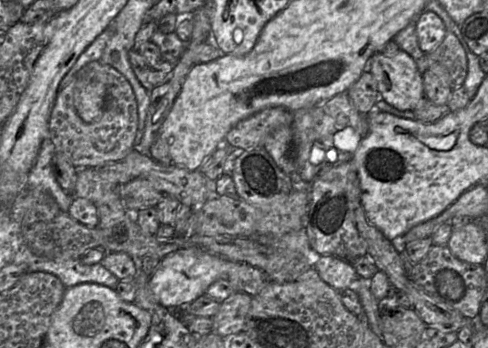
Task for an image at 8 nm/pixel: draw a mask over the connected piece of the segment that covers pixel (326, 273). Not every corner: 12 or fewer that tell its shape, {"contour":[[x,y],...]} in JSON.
{"contour":[[321,255],[314,265],[335,290],[350,288],[358,276],[354,265]]}

